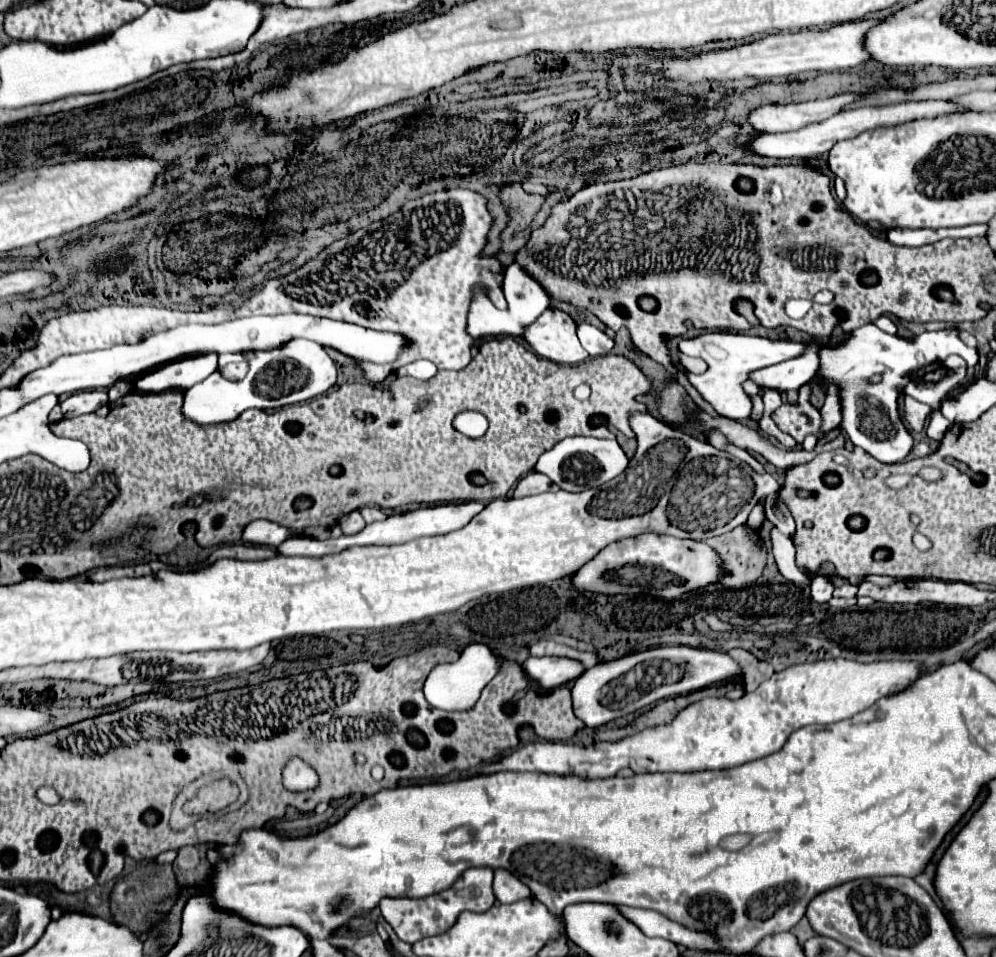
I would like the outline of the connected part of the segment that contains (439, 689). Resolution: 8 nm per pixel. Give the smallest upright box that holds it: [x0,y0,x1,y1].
[425,644,503,710]

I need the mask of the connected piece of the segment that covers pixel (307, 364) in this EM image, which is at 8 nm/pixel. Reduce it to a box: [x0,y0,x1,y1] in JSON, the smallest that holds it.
[183,338,337,424]

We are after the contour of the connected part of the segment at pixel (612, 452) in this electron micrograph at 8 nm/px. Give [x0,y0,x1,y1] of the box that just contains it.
[535,436,629,492]

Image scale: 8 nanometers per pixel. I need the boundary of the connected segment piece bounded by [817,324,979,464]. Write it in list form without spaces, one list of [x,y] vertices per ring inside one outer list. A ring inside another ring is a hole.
[[[875,324],[861,326],[851,332],[839,346],[821,346],[817,376],[825,388],[835,386],[839,390],[841,404],[841,428],[847,432],[855,446],[865,448],[873,458],[895,464],[903,462],[915,446],[911,432],[907,430],[899,414],[899,390],[911,382],[913,370],[919,370],[933,362],[943,362],[953,354],[962,357],[968,367],[975,367],[979,356],[976,348],[968,347],[959,338],[957,328],[941,332],[925,332],[913,340],[885,334]],[[871,376],[881,376],[881,382],[871,382]]]

